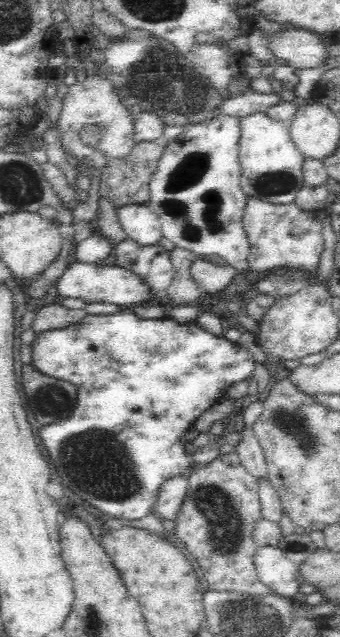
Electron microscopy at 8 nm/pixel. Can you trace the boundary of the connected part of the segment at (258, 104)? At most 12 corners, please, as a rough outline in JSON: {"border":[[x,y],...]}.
{"border":[[250,87],[228,98],[221,114],[244,118],[267,113],[282,97],[278,92],[260,93]]}

